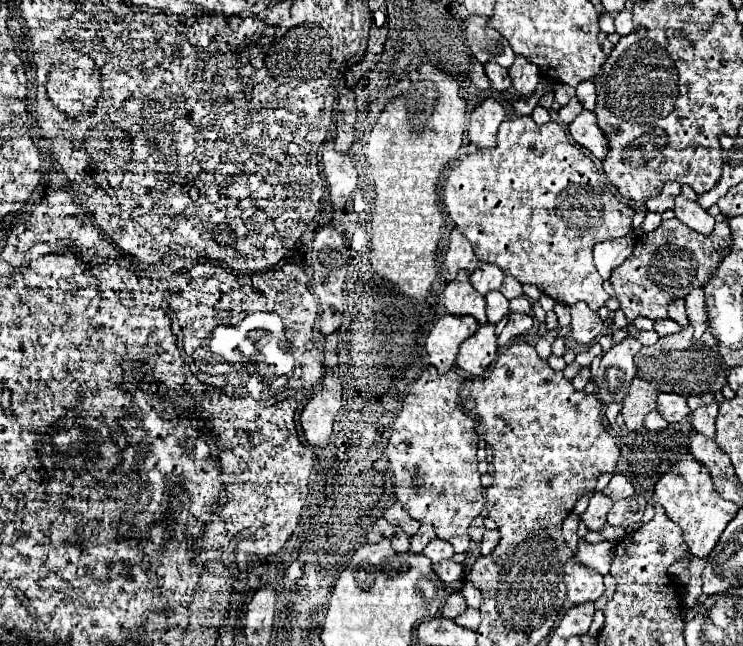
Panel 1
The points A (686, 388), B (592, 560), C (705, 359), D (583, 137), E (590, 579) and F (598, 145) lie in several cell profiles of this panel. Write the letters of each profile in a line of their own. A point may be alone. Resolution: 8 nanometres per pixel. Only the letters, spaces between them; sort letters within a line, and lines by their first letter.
A C
B
D F
E

